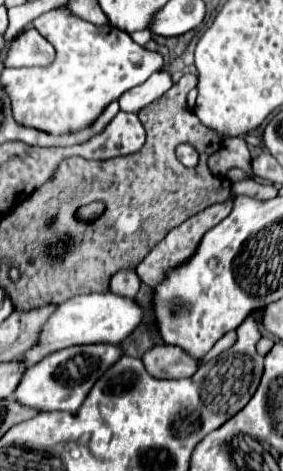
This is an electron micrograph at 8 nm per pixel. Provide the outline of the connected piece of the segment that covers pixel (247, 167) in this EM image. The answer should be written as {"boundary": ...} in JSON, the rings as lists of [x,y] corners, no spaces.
{"boundary":[[[243,138],[227,140],[221,146],[221,150],[209,157],[208,165],[216,175],[225,176],[231,168],[239,168],[253,178],[251,156],[249,156],[249,150],[247,150],[247,144],[245,144]]]}

